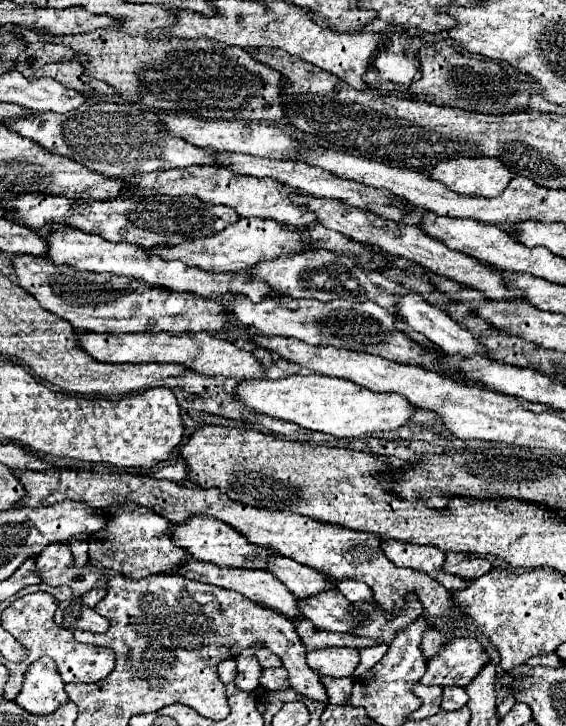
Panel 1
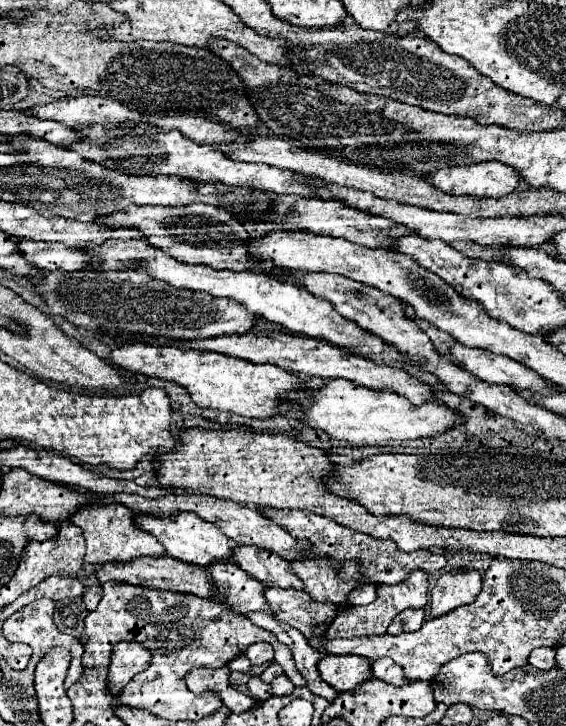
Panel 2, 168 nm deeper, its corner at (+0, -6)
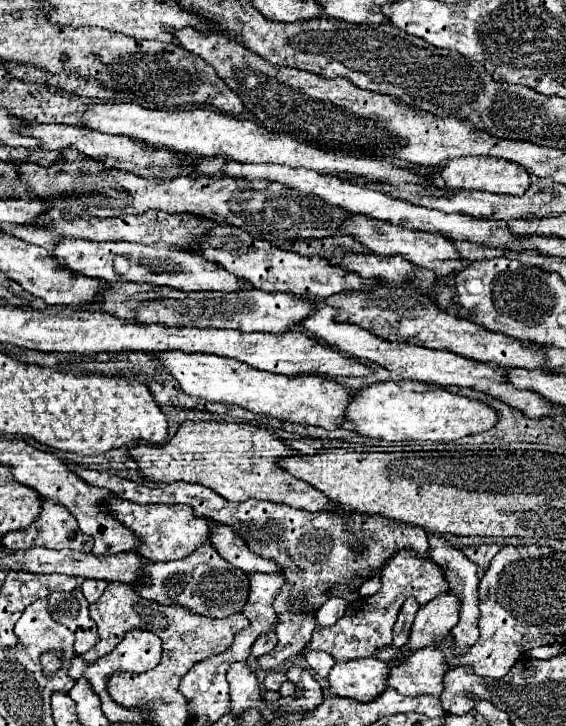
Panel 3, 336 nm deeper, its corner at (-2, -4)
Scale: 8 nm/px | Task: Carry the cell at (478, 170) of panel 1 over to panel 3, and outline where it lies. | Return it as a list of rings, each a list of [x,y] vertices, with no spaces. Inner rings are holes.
[[[494,156],[454,158],[442,170],[442,180],[446,182],[446,188],[450,190],[486,190],[494,194],[512,194],[512,196],[524,194],[524,190],[530,186],[530,174],[520,164],[494,158]]]

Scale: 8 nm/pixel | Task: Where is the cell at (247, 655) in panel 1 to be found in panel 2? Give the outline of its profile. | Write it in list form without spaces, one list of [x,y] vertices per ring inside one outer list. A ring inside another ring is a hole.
[[[258,642],[258,644],[252,644],[248,650],[246,650],[246,656],[248,660],[254,664],[254,666],[260,666],[260,664],[266,664],[266,662],[272,662],[274,660],[274,650],[270,644],[266,642]]]

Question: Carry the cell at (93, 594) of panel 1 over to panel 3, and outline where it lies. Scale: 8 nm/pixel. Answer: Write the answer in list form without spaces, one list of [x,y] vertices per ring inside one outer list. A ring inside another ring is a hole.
[[[84,580],[82,586],[80,586],[80,590],[86,596],[86,600],[92,604],[92,602],[96,602],[102,596],[102,592],[106,590],[106,586],[108,584],[104,580]]]

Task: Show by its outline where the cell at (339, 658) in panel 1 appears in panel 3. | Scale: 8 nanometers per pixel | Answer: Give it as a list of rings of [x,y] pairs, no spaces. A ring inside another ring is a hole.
[[[378,658],[336,664],[328,676],[330,694],[352,698],[356,702],[372,702],[386,690],[386,674],[390,674],[390,664]]]

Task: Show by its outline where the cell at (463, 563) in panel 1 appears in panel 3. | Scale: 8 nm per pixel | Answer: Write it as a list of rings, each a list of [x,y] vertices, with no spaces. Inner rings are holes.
[[[452,592],[440,594],[432,602],[420,606],[406,644],[408,654],[432,646],[436,640],[448,636],[452,626],[458,624],[458,612],[460,612],[460,604]]]

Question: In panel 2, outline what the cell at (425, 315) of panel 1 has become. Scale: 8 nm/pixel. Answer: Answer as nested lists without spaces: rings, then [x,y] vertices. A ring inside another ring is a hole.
[[[460,342],[452,344],[450,350],[452,358],[462,364],[468,372],[472,372],[476,378],[490,382],[490,384],[506,384],[516,390],[532,390],[546,394],[550,392],[550,386],[540,378],[534,370],[514,362],[508,356],[500,356],[488,350],[476,350],[468,348]]]

